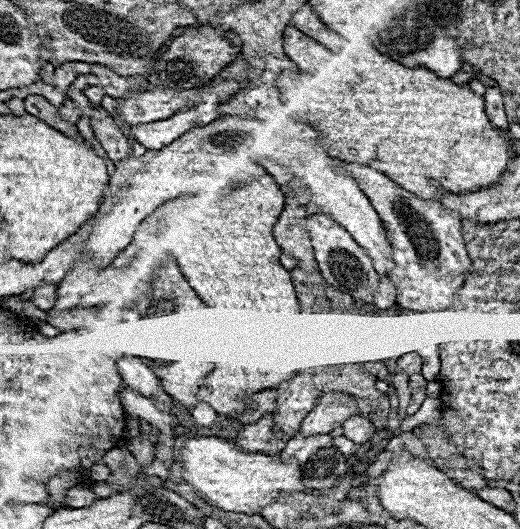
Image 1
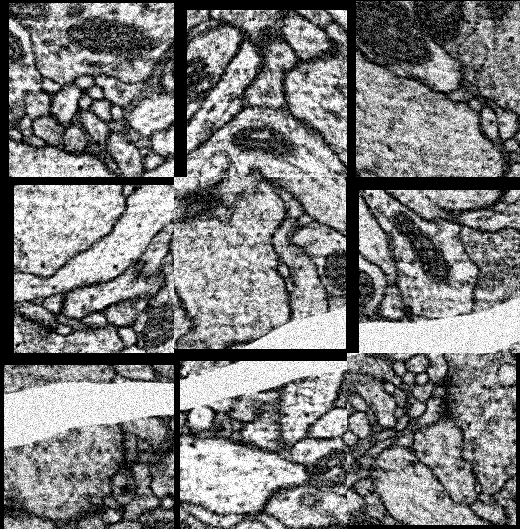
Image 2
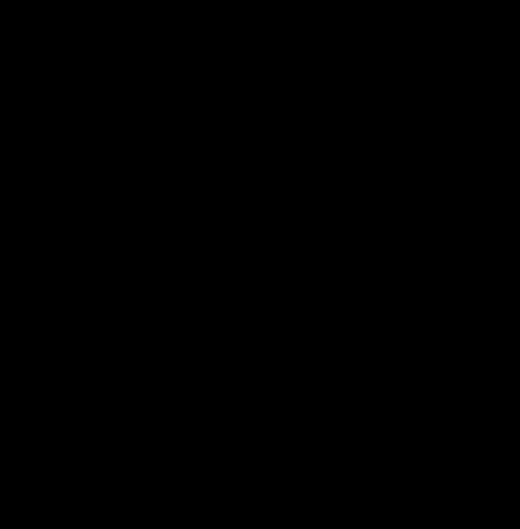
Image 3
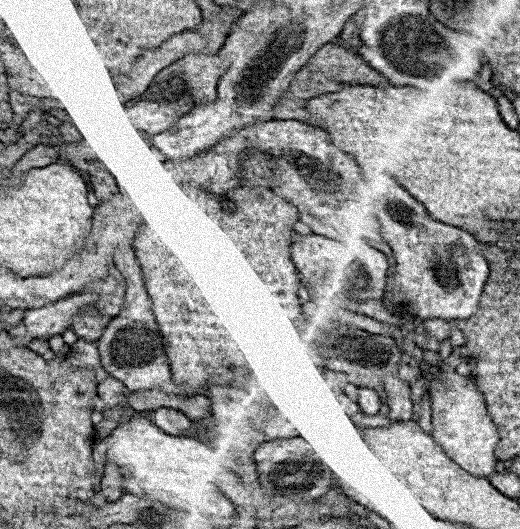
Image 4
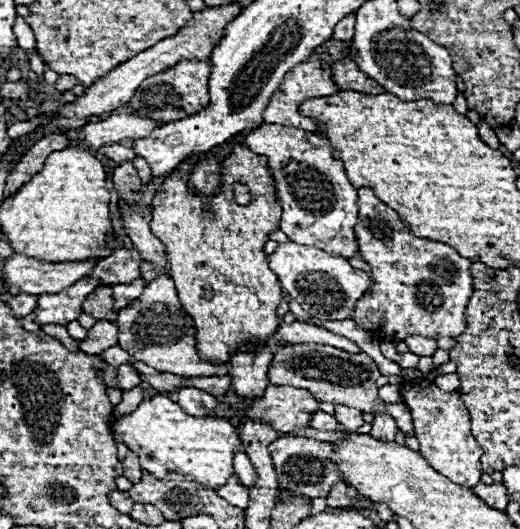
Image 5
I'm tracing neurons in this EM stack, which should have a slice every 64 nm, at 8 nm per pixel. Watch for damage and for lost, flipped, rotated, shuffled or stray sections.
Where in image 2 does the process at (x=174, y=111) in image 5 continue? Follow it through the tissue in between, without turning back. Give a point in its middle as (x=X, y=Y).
(x=207, y=59)

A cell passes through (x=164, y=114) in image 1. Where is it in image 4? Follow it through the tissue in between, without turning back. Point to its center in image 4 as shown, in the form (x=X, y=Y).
(x=149, y=117)

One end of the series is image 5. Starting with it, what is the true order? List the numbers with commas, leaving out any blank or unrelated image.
5, 4, 2, 1

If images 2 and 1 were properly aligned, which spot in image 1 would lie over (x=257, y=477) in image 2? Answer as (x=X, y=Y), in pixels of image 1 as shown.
(x=251, y=478)

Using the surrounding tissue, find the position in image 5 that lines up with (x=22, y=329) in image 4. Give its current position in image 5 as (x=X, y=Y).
(x=39, y=313)

